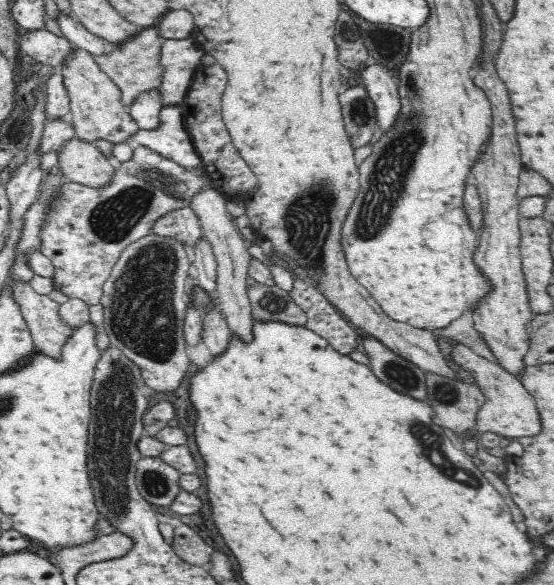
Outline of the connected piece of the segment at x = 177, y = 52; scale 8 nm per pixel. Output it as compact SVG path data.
M186 37L182 39L165 39L161 48L161 66L163 70L162 88L162 105L180 104L182 105L184 98L188 95L190 84L196 70L203 64L201 61L206 53L196 44L195 38Z

